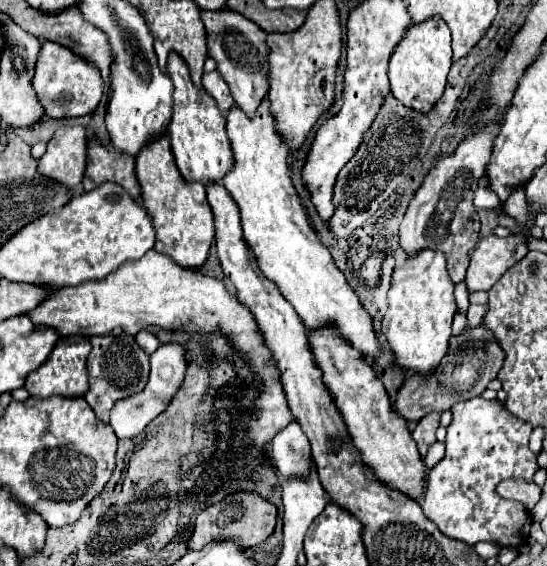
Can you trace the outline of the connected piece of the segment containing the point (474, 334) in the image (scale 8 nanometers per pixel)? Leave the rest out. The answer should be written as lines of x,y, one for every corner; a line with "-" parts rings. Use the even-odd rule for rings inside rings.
483,326
465,328
461,336
451,338
447,356
429,378
413,374
403,382
397,400
393,404
393,410
409,422
419,422
429,412
445,412
451,410
451,406
457,402
481,396
487,384
495,380
499,368
503,366
503,358
505,358
503,350
499,350
495,338
491,336
491,332
487,332
487,328

